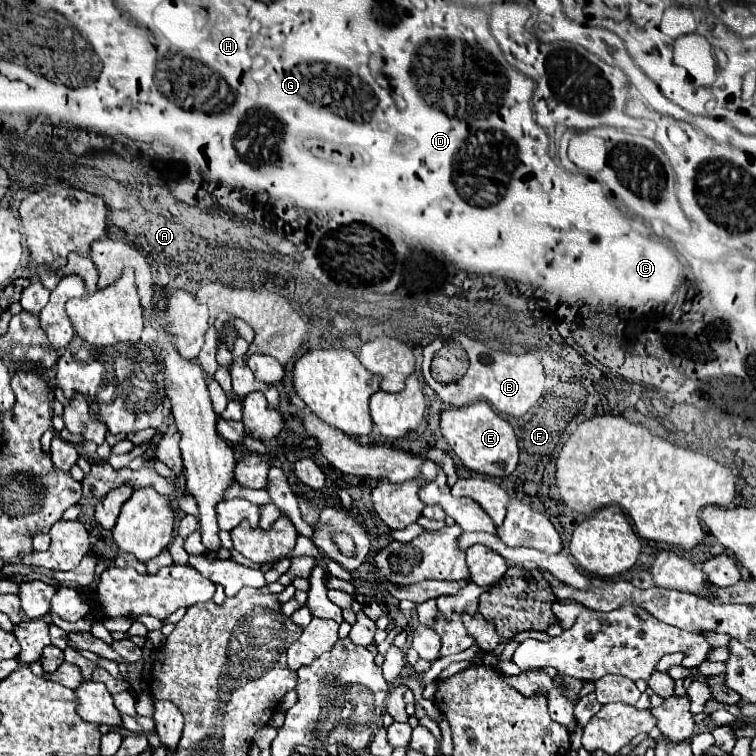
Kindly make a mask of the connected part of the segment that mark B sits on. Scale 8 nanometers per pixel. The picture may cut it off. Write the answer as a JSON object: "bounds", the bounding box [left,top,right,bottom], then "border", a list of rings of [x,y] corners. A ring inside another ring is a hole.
{"bounds":[421,334,545,418],"border":[[[459,334],[459,346],[463,346],[463,350],[467,350],[469,370],[467,370],[467,374],[463,374],[463,378],[459,378],[459,382],[451,382],[451,386],[439,386],[439,382],[435,382],[435,378],[431,378],[431,358],[435,358],[435,350],[439,350],[439,340],[435,340],[435,342],[431,342],[423,348],[421,372],[425,376],[425,382],[435,390],[435,394],[447,406],[457,406],[459,408],[459,406],[469,406],[477,400],[485,400],[497,412],[519,418],[519,416],[527,414],[537,404],[537,400],[543,396],[545,374],[543,374],[541,362],[533,354],[517,356],[517,354],[493,352],[485,344],[469,340],[463,334]]]}

